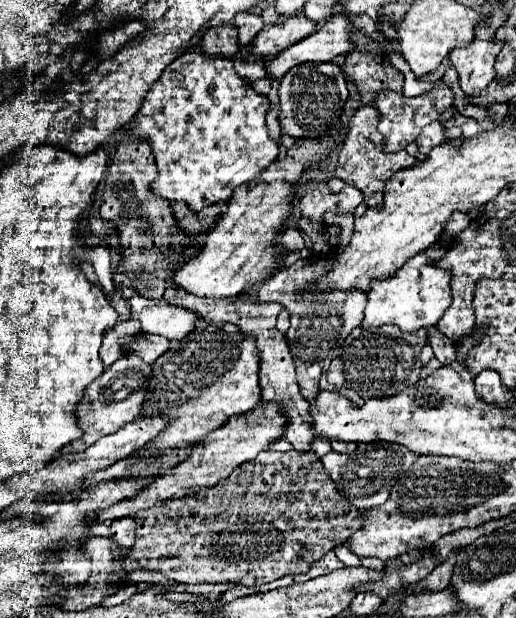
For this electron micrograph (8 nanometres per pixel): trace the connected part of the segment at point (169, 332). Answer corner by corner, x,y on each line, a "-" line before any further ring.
134,295
128,299
130,317
142,323
144,333
162,335
166,339
184,339
196,321
196,313
184,307
170,305
166,301
146,299
142,295

